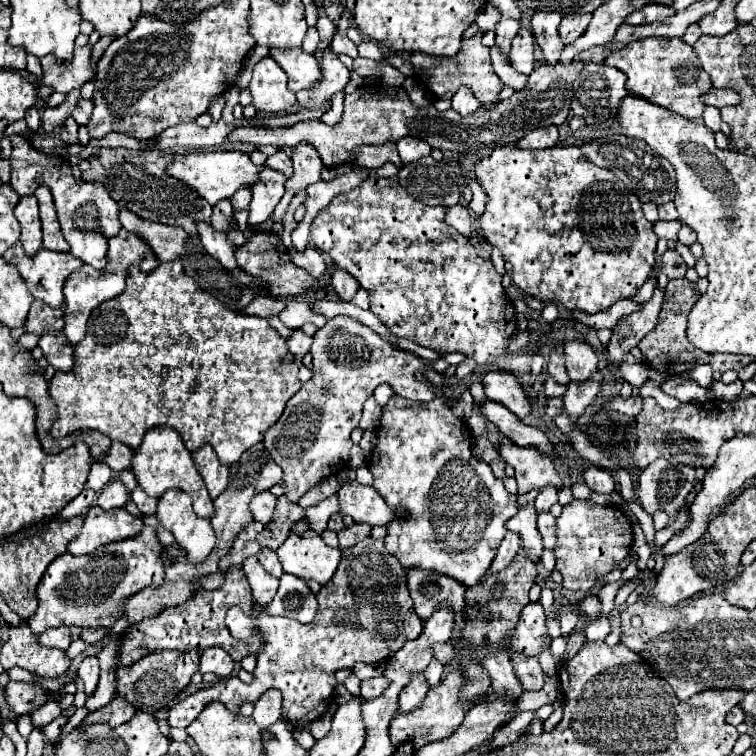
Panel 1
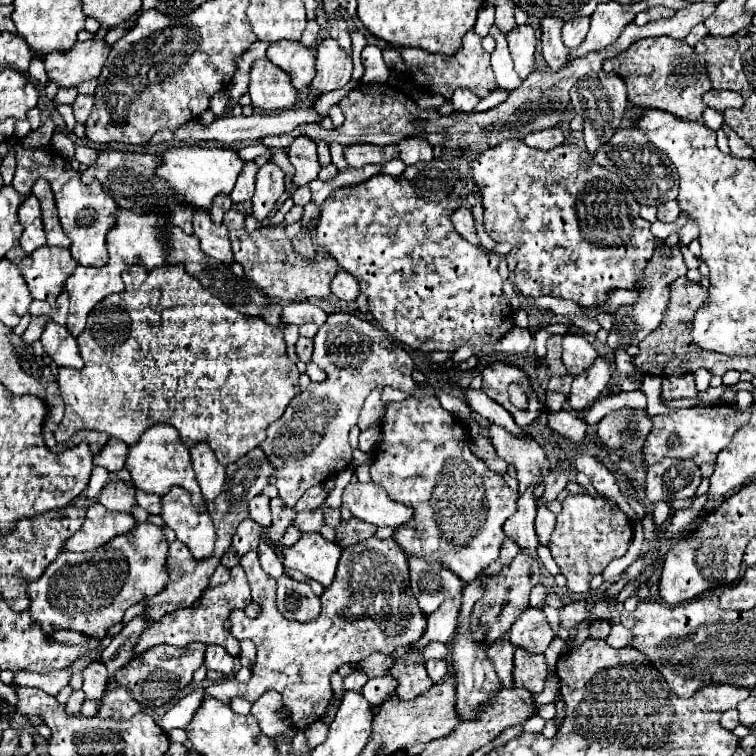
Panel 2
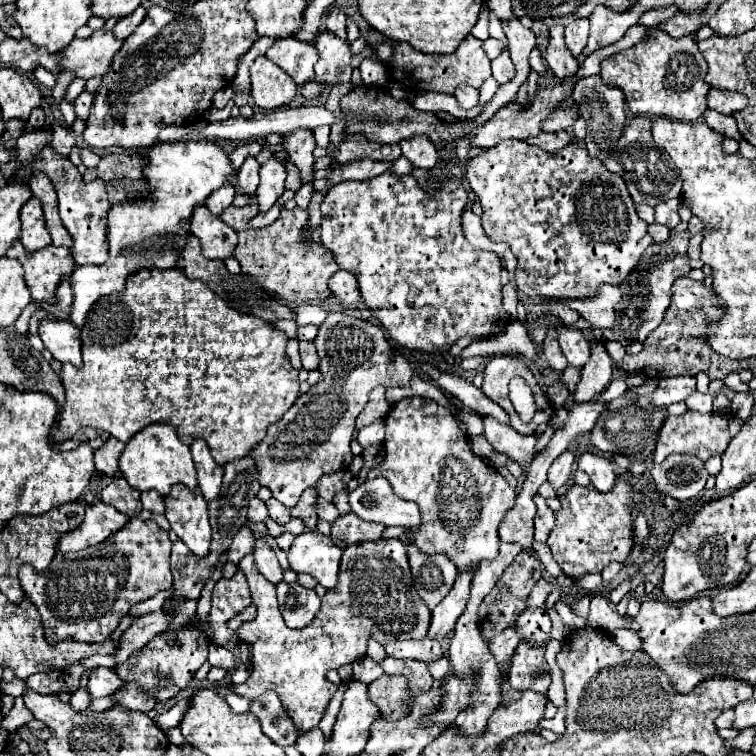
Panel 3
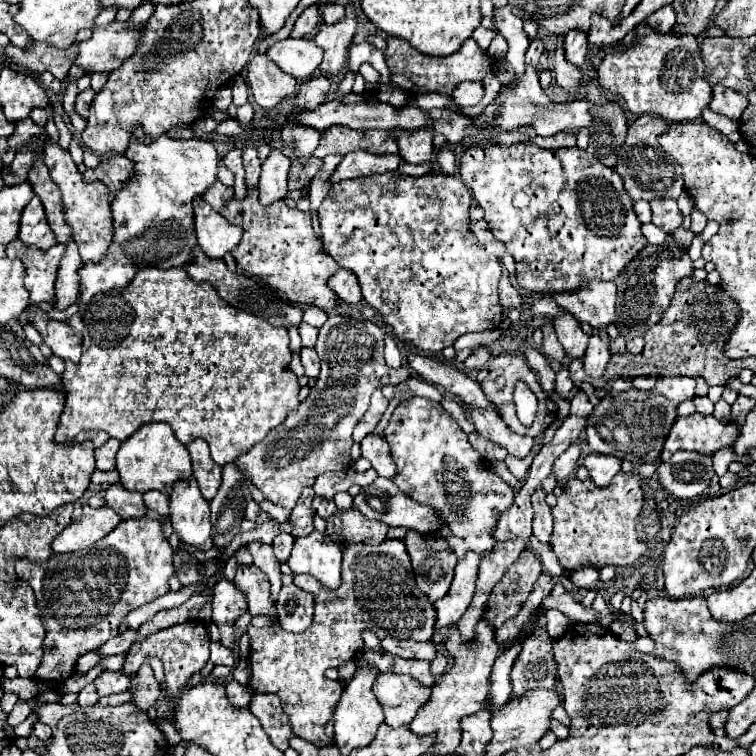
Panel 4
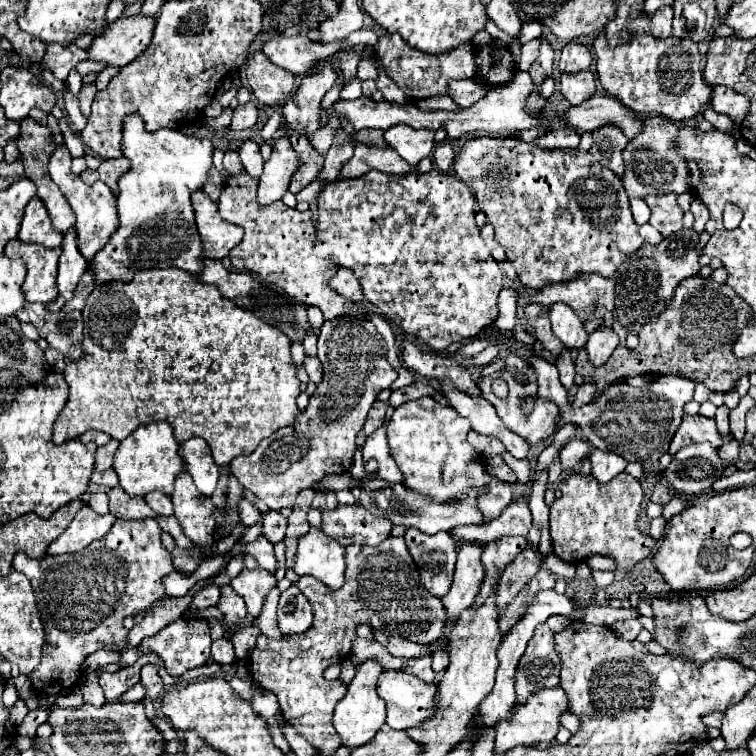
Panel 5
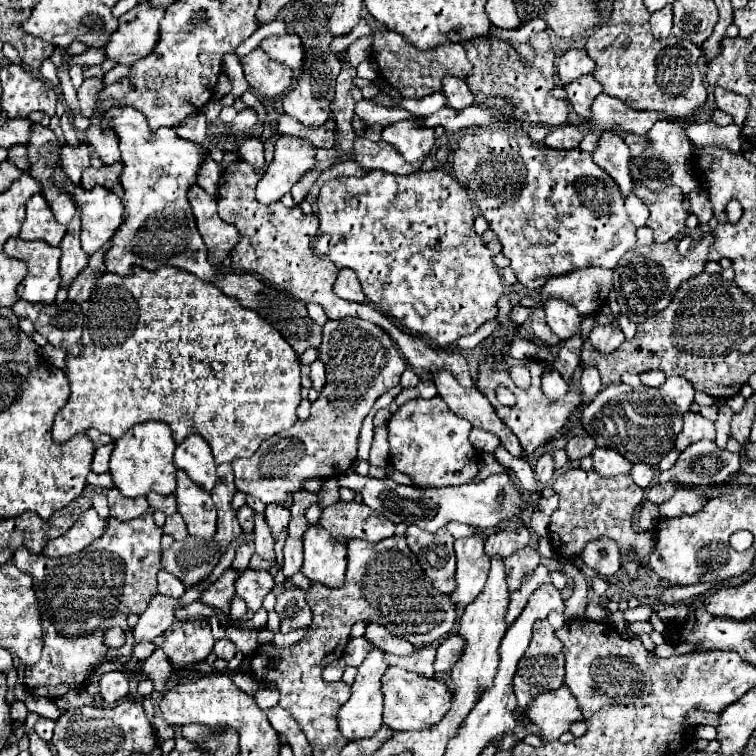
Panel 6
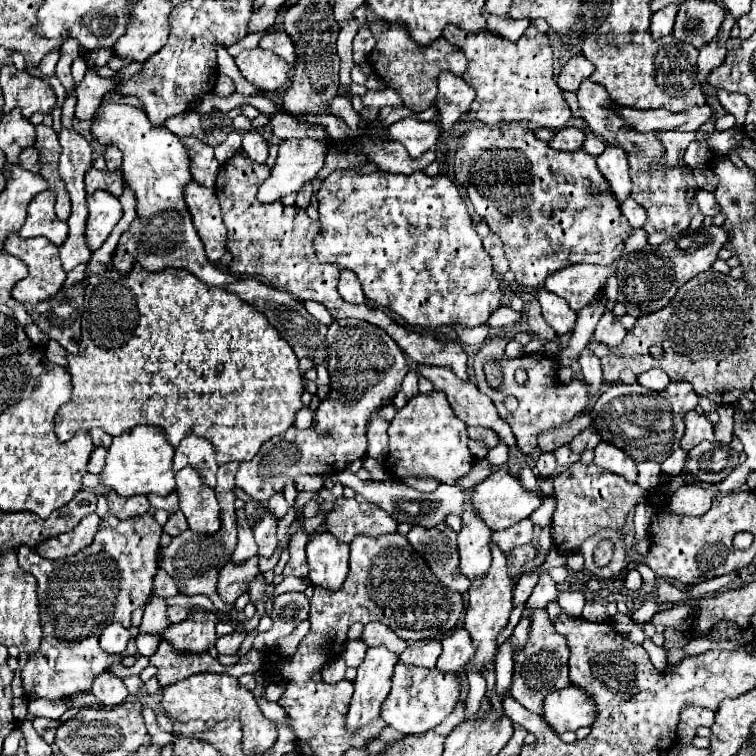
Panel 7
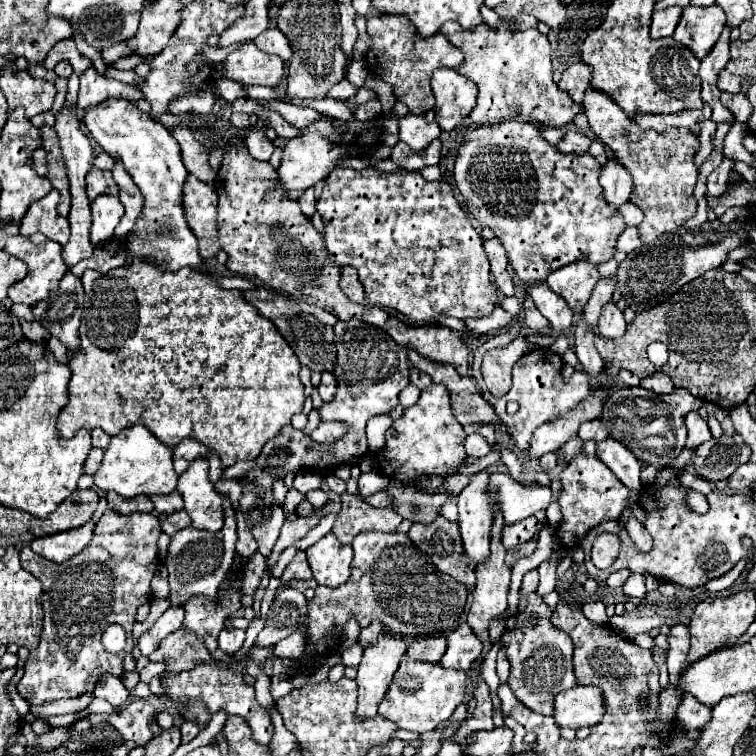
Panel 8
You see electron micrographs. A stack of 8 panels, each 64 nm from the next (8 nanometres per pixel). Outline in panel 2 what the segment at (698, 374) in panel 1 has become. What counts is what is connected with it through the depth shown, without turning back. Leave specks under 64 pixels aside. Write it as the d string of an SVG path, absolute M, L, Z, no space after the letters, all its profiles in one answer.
M704 368L698 369L694 374L694 380L699 392L706 391L710 387L712 374Z

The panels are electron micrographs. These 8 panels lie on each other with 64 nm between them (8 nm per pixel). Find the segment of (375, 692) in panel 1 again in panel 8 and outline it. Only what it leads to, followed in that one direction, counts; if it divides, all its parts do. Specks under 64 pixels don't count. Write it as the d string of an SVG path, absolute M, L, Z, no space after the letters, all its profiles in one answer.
M404 656L388 692L384 694L384 700L380 702L378 712L404 730L412 730L412 732L434 730L440 722L448 720L454 714L458 704L464 702L466 682L468 682L468 674L464 670L444 668L438 662L436 664L420 662L420 660L412 662Z

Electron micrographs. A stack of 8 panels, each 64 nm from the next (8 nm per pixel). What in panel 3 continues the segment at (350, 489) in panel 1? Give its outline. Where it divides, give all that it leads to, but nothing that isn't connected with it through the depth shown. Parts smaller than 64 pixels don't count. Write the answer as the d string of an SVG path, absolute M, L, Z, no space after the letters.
M384 476L360 484L350 492L350 506L360 518L380 522L384 526L416 528L420 526L420 508L392 492L390 482Z

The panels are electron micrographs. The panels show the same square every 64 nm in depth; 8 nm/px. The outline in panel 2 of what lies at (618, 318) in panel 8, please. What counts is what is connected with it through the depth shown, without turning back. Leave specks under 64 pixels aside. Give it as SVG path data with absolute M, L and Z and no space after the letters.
M598 356L594 360L592 368L584 370L580 376L574 378L572 390L570 390L570 396L568 396L568 406L576 412L588 408L590 404L594 404L602 396L610 378L612 378L610 364L606 362L604 356Z

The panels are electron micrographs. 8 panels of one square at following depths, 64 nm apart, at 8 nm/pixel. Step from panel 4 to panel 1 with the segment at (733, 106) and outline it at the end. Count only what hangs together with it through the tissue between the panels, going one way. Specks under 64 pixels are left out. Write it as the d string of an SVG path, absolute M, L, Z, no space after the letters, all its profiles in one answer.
M710 88L704 96L702 96L706 106L714 106L714 108L724 108L724 106L736 106L740 104L740 94L736 90L720 90L720 88Z

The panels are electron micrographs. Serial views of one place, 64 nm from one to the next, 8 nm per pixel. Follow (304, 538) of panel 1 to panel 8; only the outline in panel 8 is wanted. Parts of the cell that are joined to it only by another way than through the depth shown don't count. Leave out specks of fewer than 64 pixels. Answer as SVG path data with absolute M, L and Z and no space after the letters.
M332 532L306 550L308 564L314 572L314 580L320 586L338 588L350 576L352 546L342 544Z

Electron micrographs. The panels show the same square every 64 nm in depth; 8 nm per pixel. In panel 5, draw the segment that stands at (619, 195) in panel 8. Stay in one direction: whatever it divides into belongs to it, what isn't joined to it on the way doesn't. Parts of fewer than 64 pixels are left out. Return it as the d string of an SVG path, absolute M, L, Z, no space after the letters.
M604 126L598 128L596 132L592 132L594 136L594 146L590 150L590 154L594 156L594 160L612 170L618 178L624 176L624 160L622 160L622 152L628 144L628 138L624 136L624 132L616 126Z

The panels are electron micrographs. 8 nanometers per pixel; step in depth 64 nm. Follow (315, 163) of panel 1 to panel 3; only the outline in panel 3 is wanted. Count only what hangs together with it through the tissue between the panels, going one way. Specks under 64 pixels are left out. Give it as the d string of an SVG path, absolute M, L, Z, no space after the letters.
M296 128L292 132L282 134L282 146L290 154L292 164L298 166L300 178L304 182L310 182L314 178L314 130L312 128Z

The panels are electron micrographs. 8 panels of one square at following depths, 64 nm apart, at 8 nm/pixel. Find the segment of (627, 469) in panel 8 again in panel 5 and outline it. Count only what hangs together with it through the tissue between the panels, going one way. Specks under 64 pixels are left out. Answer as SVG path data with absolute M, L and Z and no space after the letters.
M592 450L590 462L592 462L592 476L600 482L610 482L614 476L624 472L628 464L618 454L608 452L608 450Z

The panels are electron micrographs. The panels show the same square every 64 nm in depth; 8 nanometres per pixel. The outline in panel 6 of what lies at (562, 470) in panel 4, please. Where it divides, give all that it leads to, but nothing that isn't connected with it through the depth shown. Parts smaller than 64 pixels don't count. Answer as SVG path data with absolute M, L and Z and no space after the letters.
M586 432L572 436L572 438L568 440L568 444L566 444L566 452L568 452L570 462L580 460L582 456L590 456L594 448L596 448L596 442L594 442L594 438L592 438L590 434L586 434Z

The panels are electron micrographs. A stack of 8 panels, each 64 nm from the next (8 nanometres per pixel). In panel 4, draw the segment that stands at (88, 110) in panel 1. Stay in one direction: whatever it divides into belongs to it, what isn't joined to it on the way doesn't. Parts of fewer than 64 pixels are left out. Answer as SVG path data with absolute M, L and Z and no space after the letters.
M88 88L88 90L84 90L84 92L78 94L78 98L76 98L76 112L78 112L80 116L88 118L88 108L90 108L90 104L92 104L94 94L96 94L96 92L94 92L92 88Z

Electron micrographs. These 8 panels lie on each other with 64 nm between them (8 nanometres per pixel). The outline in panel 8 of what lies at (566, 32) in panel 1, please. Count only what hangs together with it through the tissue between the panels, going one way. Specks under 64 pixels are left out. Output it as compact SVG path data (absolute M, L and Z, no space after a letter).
M576 62L572 64L560 78L558 86L576 102L576 104L582 104L584 100L584 92L588 90L590 86L590 76L592 76L592 70L582 64L582 62Z

